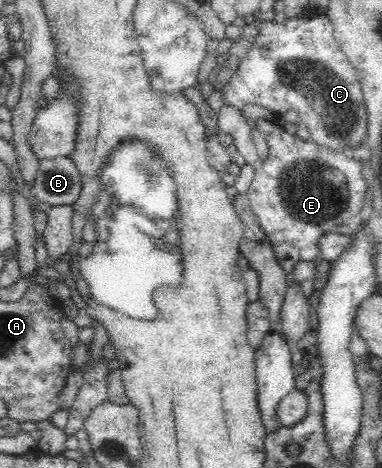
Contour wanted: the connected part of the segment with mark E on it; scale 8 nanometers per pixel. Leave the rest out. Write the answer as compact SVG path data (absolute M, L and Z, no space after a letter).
M258 119L254 125L266 139L269 156L264 162L253 165L255 176L246 193L251 210L272 243L276 260L288 273L300 260L319 260L318 238L324 232L335 230L338 224L356 228L361 221L360 208L364 204L366 182L362 177L361 164L350 154L327 148L312 140L303 141L296 134L289 134L278 122Z

